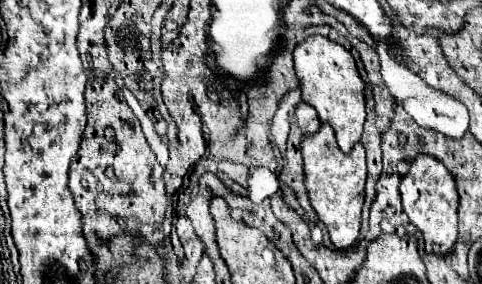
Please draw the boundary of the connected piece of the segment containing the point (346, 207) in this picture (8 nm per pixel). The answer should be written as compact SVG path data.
M323 123L315 135L309 135L301 143L301 153L305 161L305 187L309 203L315 209L319 221L327 227L331 241L337 249L347 249L359 237L361 225L361 207L365 199L365 149L357 143L351 153L341 153L333 129Z

